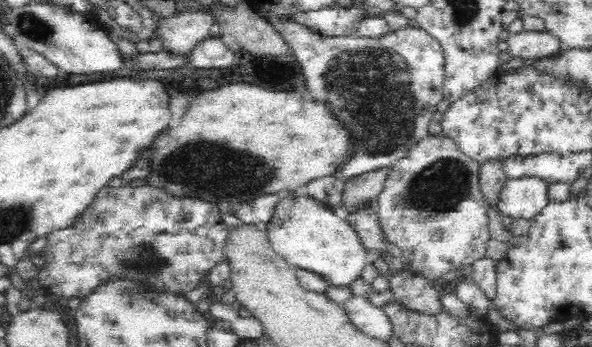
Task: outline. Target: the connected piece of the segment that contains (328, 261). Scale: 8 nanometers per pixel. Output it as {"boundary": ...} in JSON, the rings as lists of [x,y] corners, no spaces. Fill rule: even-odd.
{"boundary":[[[305,190],[278,195],[274,214],[266,229],[274,252],[292,266],[316,272],[334,287],[349,286],[361,278],[369,252],[360,244],[356,231],[346,219],[340,219],[327,204]]]}

